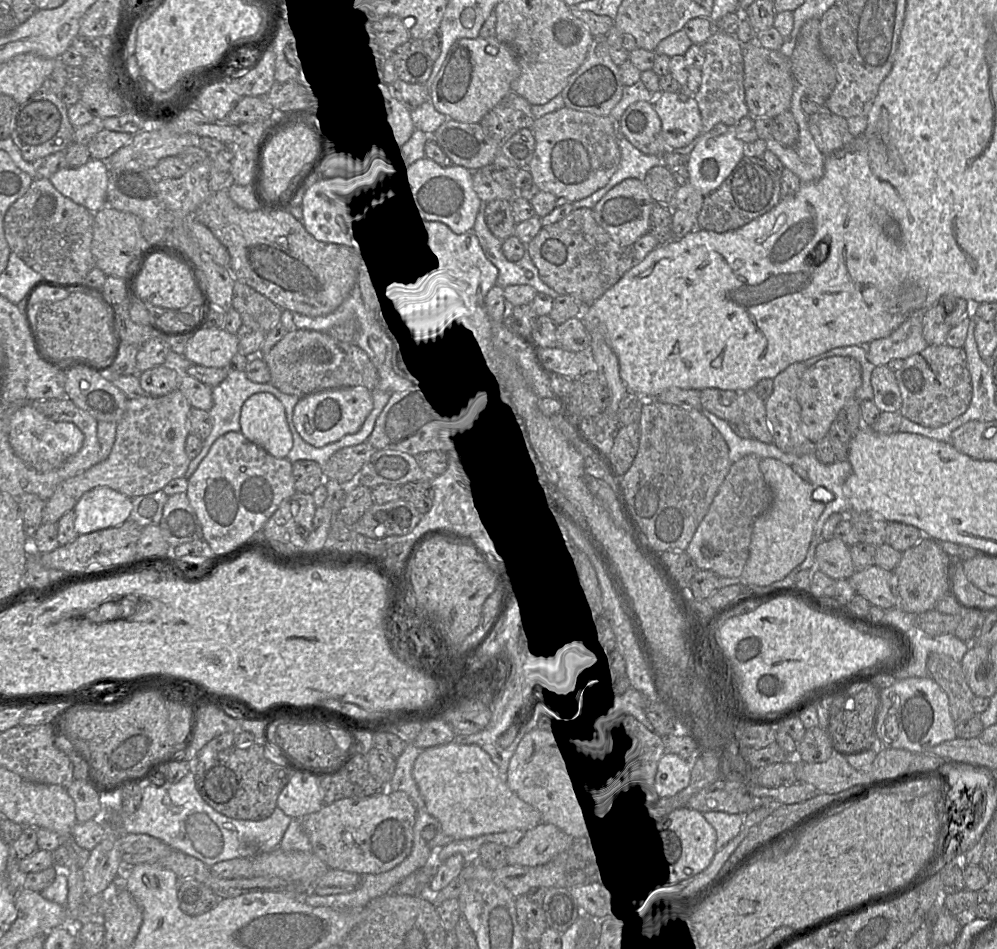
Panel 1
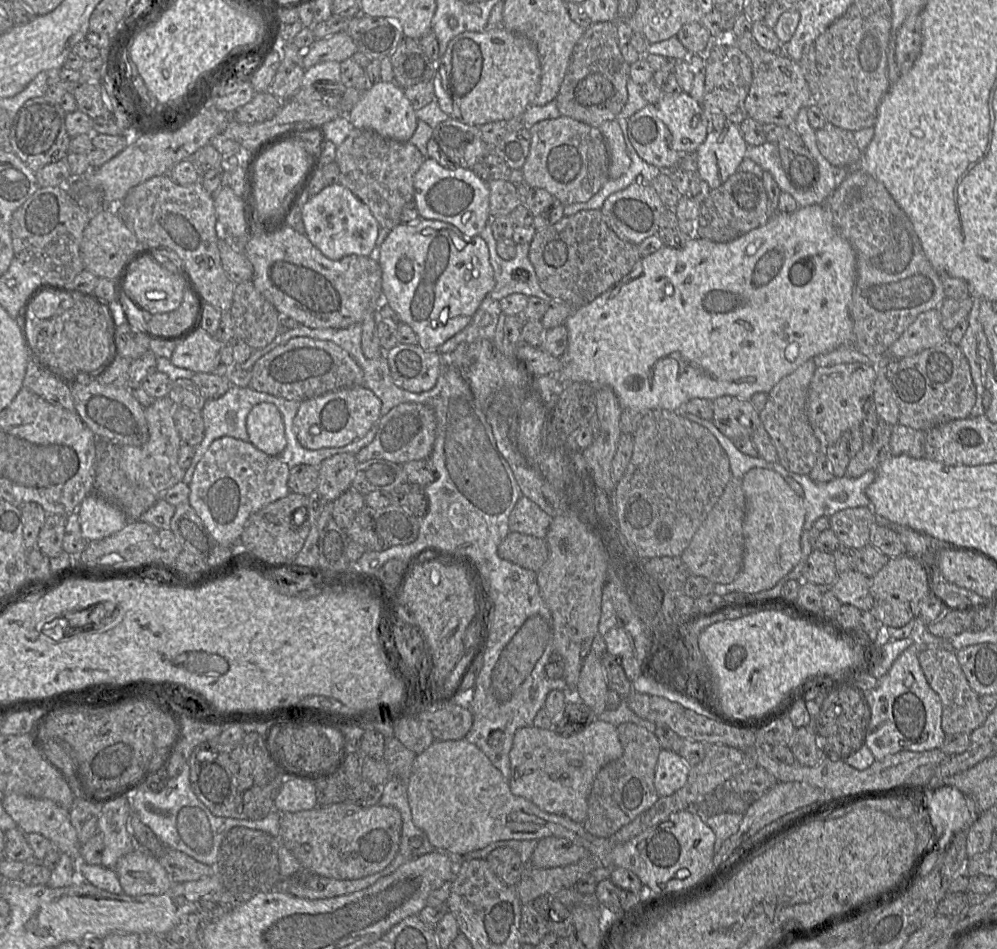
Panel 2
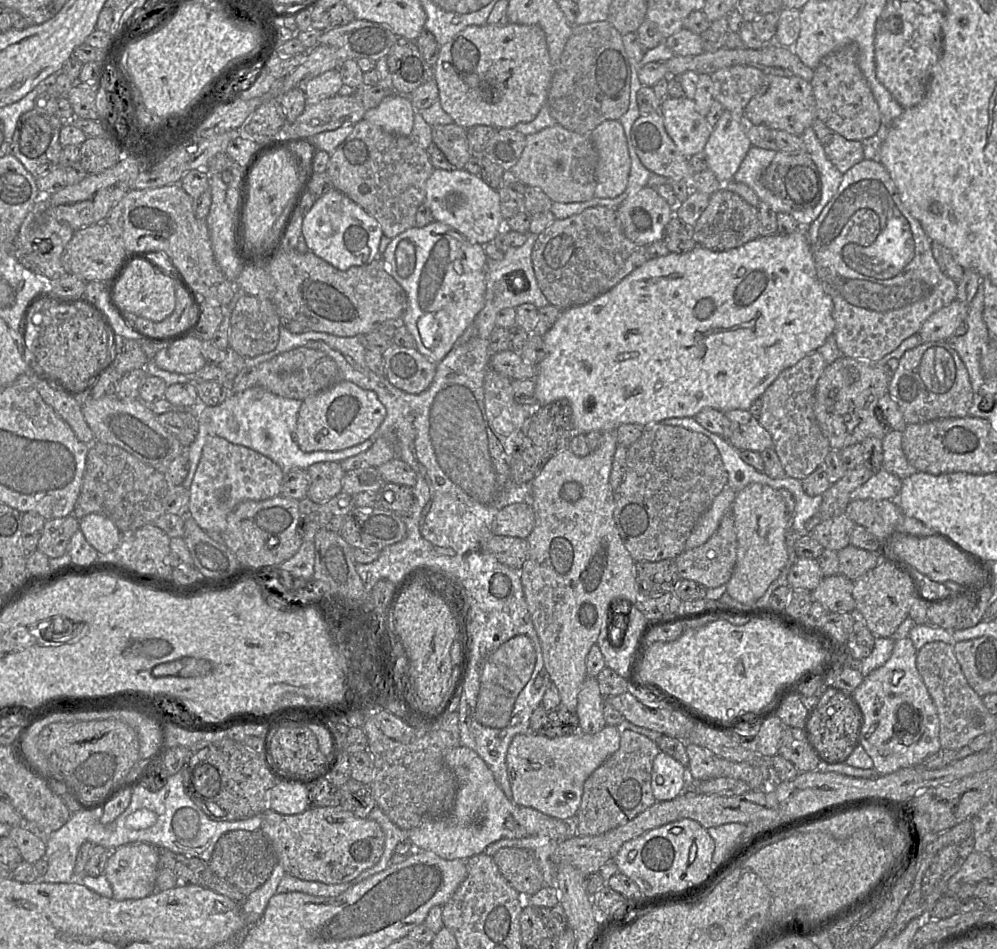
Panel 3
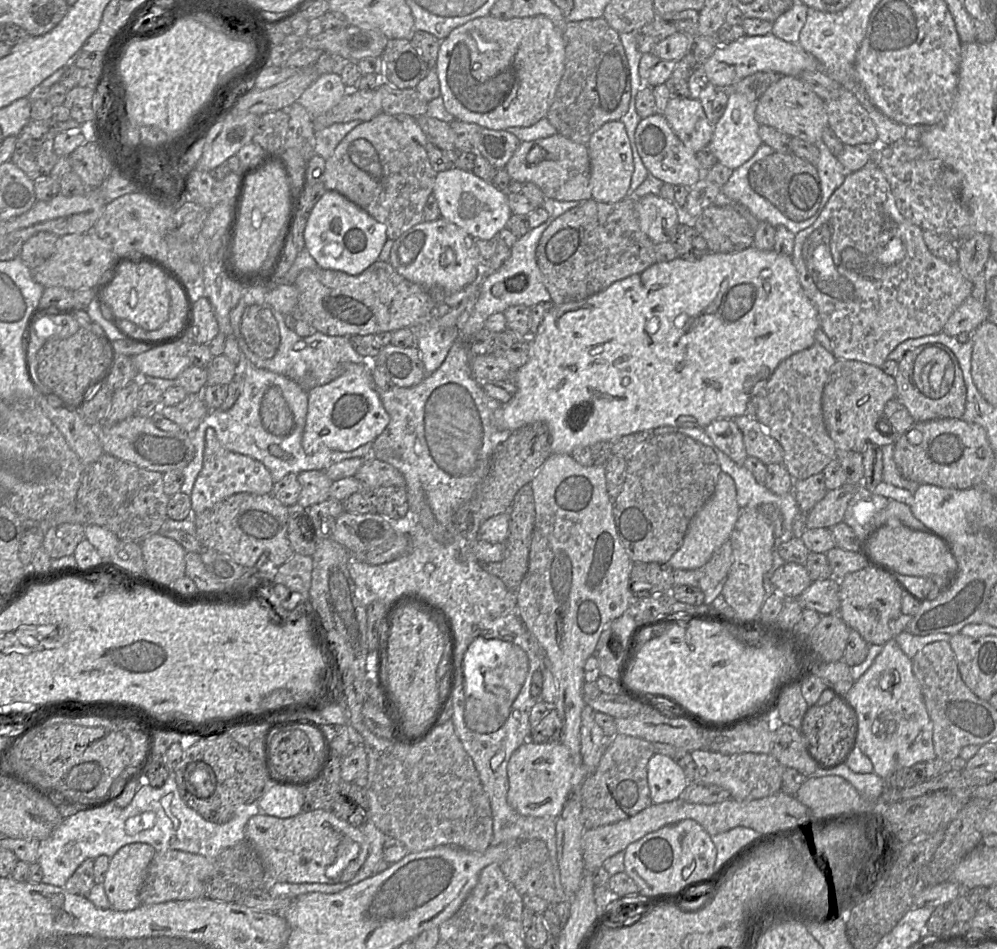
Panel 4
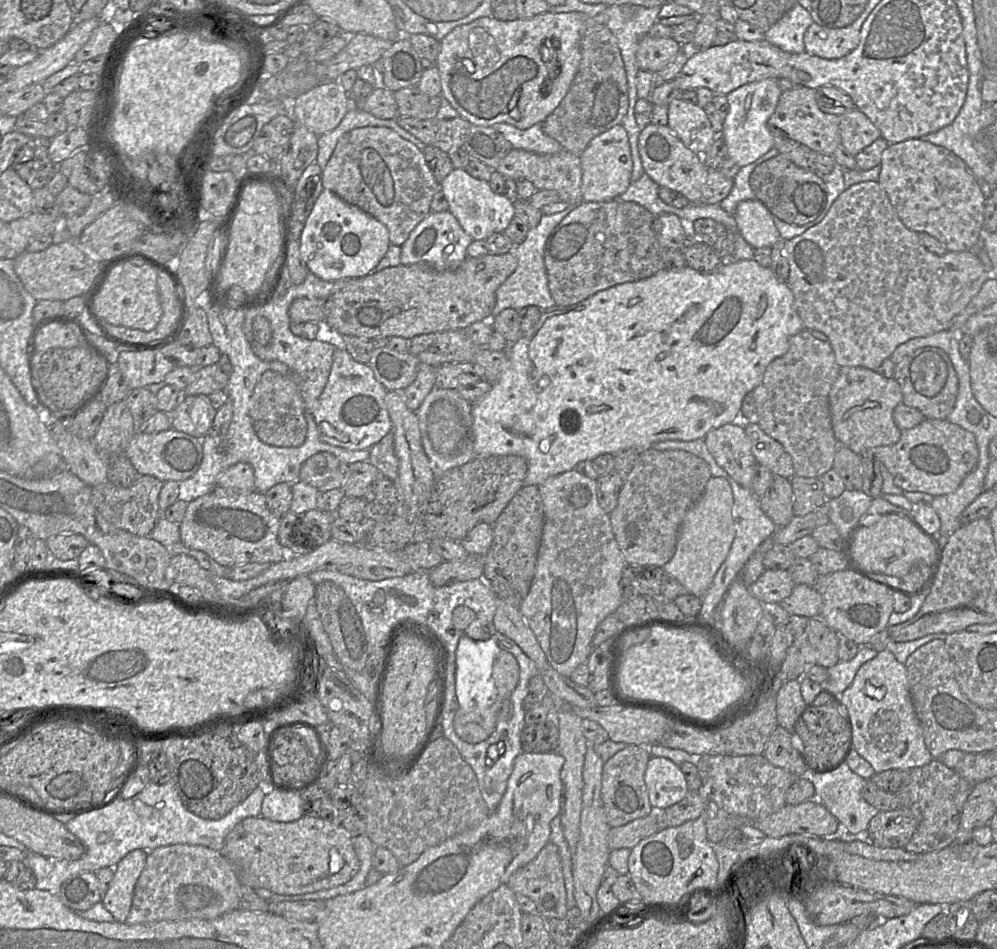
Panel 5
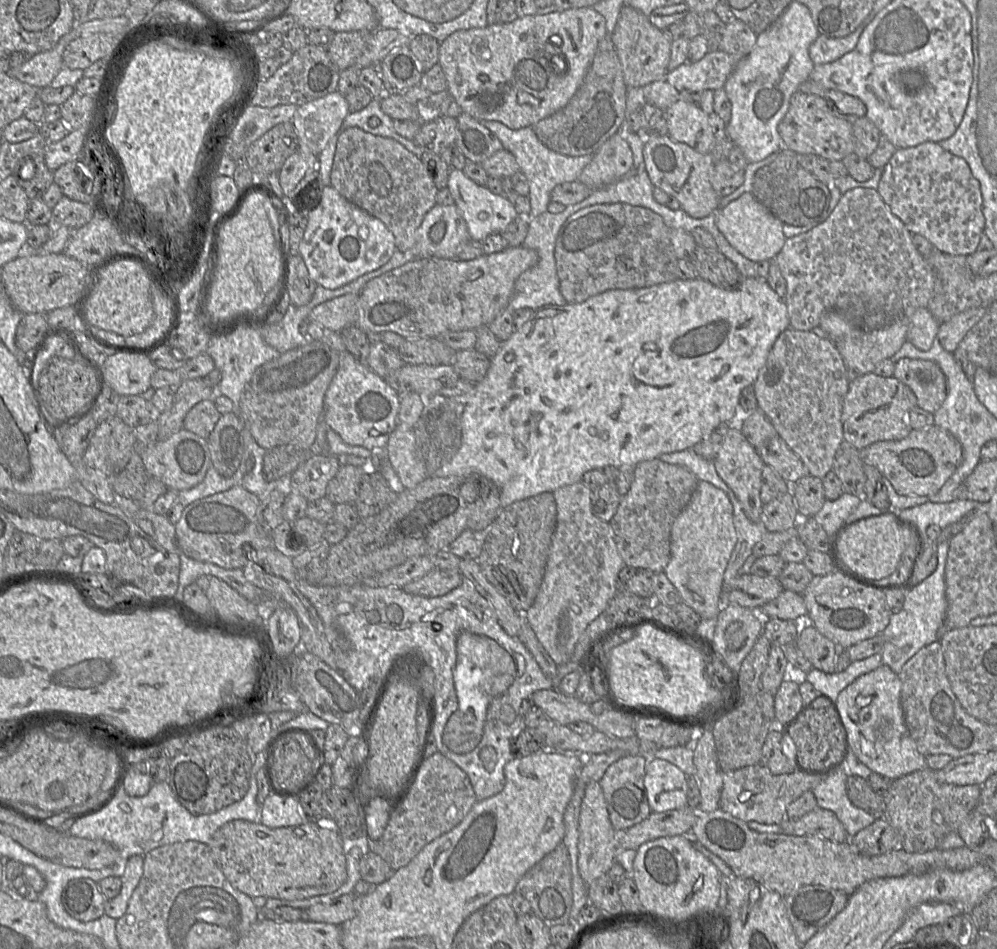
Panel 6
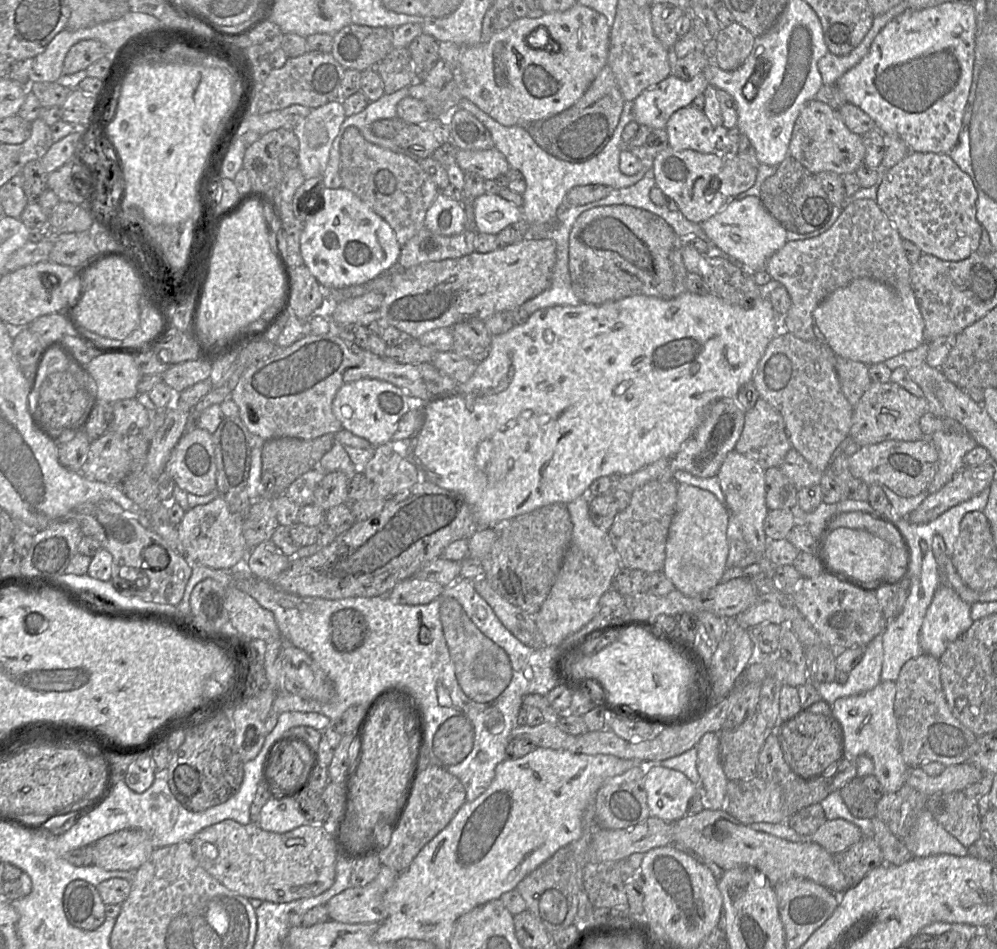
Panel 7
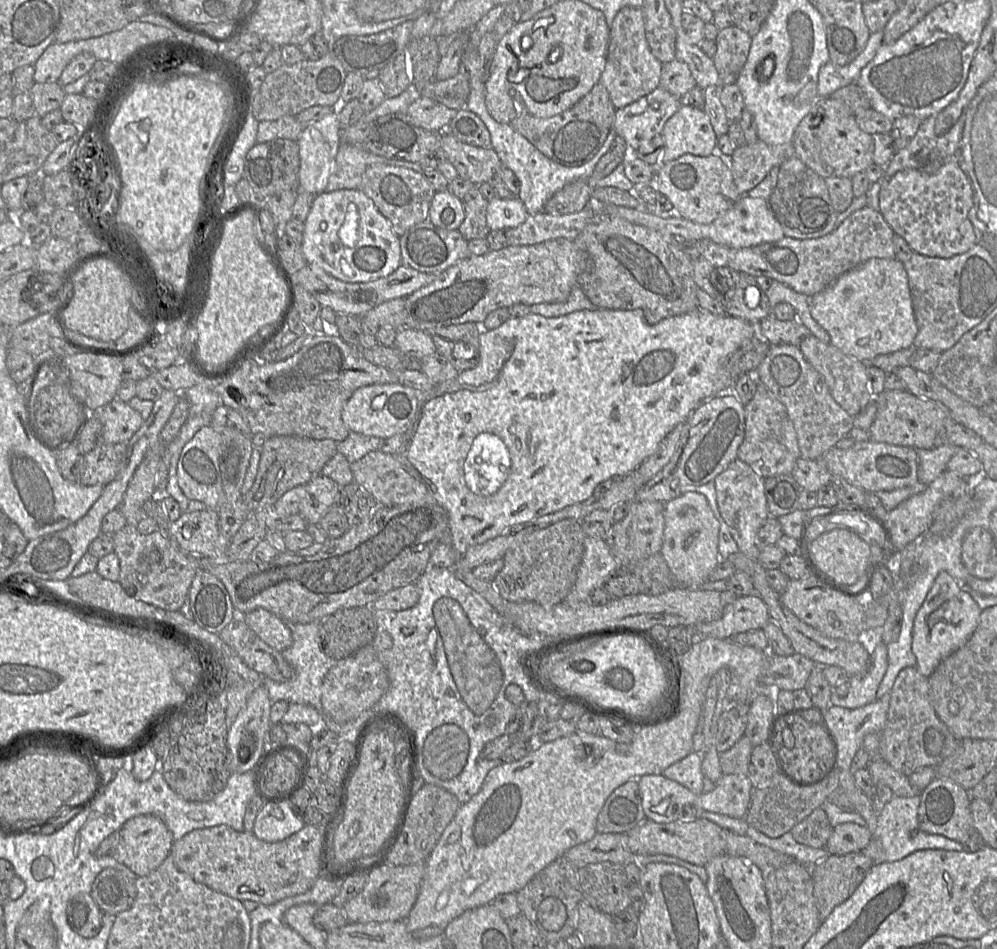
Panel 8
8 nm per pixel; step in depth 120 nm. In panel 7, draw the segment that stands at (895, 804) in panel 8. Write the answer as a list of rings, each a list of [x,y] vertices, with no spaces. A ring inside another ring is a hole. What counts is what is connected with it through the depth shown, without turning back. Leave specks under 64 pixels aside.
[[[926,808],[918,815],[909,834],[903,839],[903,843],[914,857],[940,854],[958,857],[968,855],[967,848],[948,833]]]

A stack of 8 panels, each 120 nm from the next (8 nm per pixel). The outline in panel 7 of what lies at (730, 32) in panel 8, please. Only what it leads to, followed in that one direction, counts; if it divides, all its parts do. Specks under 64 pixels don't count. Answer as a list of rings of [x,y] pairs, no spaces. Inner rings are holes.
[[[734,21],[715,36],[717,51],[714,62],[725,71],[732,71],[743,64],[753,49],[756,37],[744,26]]]

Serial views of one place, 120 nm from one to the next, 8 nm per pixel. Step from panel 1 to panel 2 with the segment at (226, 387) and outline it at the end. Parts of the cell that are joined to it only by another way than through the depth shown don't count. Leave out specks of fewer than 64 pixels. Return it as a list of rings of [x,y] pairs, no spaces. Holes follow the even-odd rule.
[[[231,385],[228,391],[216,399],[207,399],[204,404],[201,414],[205,424],[204,438],[199,445],[195,447],[195,453],[192,462],[188,469],[185,471],[182,482],[190,484],[194,471],[207,451],[210,444],[218,438],[223,436],[231,436],[243,441],[249,441],[249,436],[246,427],[246,419],[250,410],[258,403],[272,401],[272,395],[257,391],[249,386],[240,387]]]

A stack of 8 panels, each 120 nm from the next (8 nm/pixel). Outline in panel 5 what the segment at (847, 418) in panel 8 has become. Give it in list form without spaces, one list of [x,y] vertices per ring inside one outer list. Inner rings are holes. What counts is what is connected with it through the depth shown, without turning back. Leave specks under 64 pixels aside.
[[[803,329],[789,339],[789,349],[781,357],[774,359],[766,368],[761,383],[753,390],[756,406],[756,417],[749,419],[758,423],[760,428],[771,438],[782,444],[784,449],[789,453],[792,458],[793,468],[796,476],[802,477],[820,477],[825,472],[833,467],[835,456],[835,445],[837,439],[835,438],[834,431],[831,423],[831,414],[829,406],[829,392],[835,380],[837,379],[840,371],[840,366],[837,364],[833,349],[829,342],[824,342],[812,336],[809,330]]]

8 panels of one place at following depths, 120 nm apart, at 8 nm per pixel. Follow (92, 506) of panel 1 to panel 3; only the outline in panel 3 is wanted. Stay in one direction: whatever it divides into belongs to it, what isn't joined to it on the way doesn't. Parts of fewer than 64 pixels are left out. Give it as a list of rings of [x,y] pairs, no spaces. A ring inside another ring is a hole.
[[[90,513],[79,519],[79,529],[100,555],[110,555],[122,539],[114,522],[99,513]]]

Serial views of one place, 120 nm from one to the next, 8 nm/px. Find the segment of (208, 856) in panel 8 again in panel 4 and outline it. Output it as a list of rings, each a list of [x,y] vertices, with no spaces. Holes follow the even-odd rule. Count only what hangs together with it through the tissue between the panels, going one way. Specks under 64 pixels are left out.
[[[326,810],[302,811],[289,818],[259,813],[248,820],[245,839],[260,857],[269,880],[277,882],[347,882],[358,873],[369,854],[369,843],[362,831]]]

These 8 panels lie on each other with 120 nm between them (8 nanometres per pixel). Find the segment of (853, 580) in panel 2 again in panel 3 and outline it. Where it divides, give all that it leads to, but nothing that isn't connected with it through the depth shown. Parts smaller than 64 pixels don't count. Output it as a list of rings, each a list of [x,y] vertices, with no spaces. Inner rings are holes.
[[[843,574],[825,576],[811,595],[813,601],[820,602],[830,612],[853,612],[856,609],[853,586],[854,581]]]

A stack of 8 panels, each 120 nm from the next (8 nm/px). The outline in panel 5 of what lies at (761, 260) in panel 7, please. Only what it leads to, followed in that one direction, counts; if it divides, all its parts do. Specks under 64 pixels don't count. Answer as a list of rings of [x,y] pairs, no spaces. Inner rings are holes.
[[[759,200],[739,203],[733,214],[739,232],[753,248],[772,248],[782,240],[772,214]]]

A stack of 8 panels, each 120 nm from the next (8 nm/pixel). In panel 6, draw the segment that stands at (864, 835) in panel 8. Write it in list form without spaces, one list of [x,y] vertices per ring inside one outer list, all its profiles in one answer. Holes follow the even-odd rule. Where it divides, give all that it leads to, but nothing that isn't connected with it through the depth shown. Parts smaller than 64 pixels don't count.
[[[819,806],[796,820],[786,817],[786,820],[779,825],[782,828],[782,833],[788,835],[817,835],[839,843],[850,839],[836,814]]]

